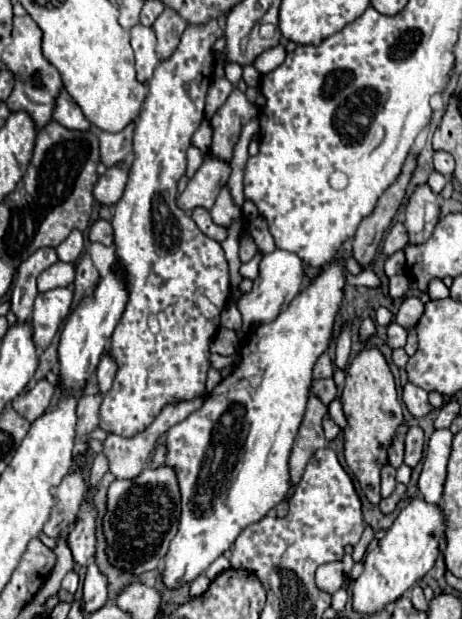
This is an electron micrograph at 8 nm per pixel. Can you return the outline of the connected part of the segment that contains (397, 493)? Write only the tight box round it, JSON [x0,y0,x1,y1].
[380,484,406,514]

